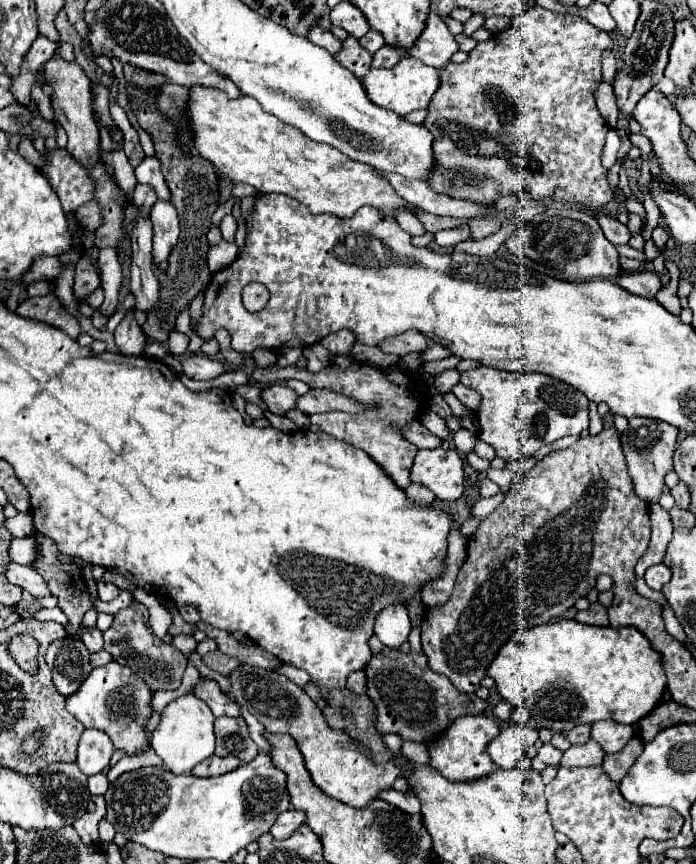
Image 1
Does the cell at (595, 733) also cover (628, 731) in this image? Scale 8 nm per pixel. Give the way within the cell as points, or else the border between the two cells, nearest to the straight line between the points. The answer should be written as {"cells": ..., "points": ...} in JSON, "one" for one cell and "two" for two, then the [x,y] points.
{"cells":"one","points":[[606,732]]}

